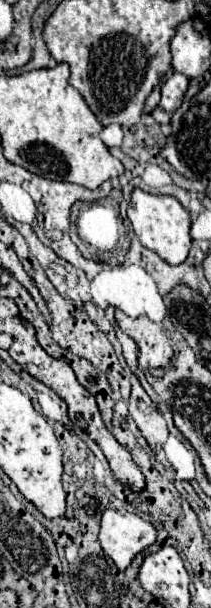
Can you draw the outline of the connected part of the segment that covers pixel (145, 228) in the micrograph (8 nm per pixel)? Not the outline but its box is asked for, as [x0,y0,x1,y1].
[127,188,191,264]

